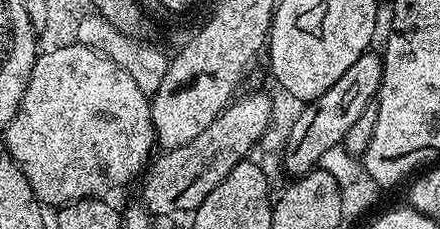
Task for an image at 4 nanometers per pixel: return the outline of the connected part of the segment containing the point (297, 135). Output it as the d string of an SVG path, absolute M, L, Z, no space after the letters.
M368 50L361 54L361 58L357 58L357 62L353 62L353 66L349 66L349 70L345 70L345 74L341 74L341 78L337 78L337 82L333 82L333 86L329 86L329 90L325 90L325 94L321 94L321 98L304 103L300 107L303 109L300 110L299 117L291 124L287 145L283 148L282 171L288 172L288 177L291 178L315 171L319 159L325 154L325 150L333 150L333 146L342 144L345 134L349 134L349 126L353 126L353 122L357 122L357 118L361 118L365 106L369 106L378 97L382 81L383 57L378 51Z

